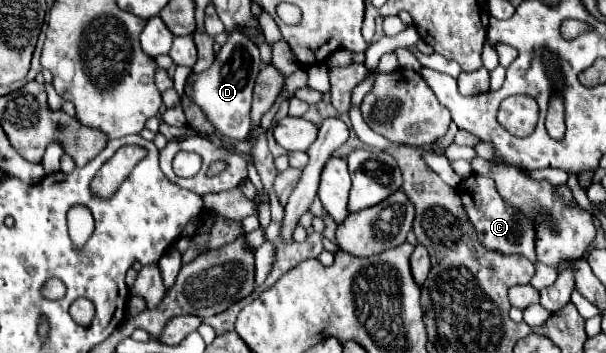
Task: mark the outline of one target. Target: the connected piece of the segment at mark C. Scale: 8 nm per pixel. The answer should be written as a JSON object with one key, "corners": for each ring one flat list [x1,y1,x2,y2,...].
{"corners":[[471,175,469,179,461,181,461,185,457,187,457,193,461,195,463,205,465,205,465,209,467,209,467,215,469,215,469,221,475,225,477,235,479,235,479,239,481,239,481,243,483,243,485,247,497,249,497,251,501,251,501,253,519,253,519,255,527,257,531,263,536,265,536,272,530,284,538,291,553,285,558,274,555,269,541,264,537,260,535,247,533,247,535,231,533,231,531,223,529,223,527,219,523,219,523,215,521,215,519,211,513,211,513,207,509,207,509,205,497,195,495,183,493,183,489,177]]}

